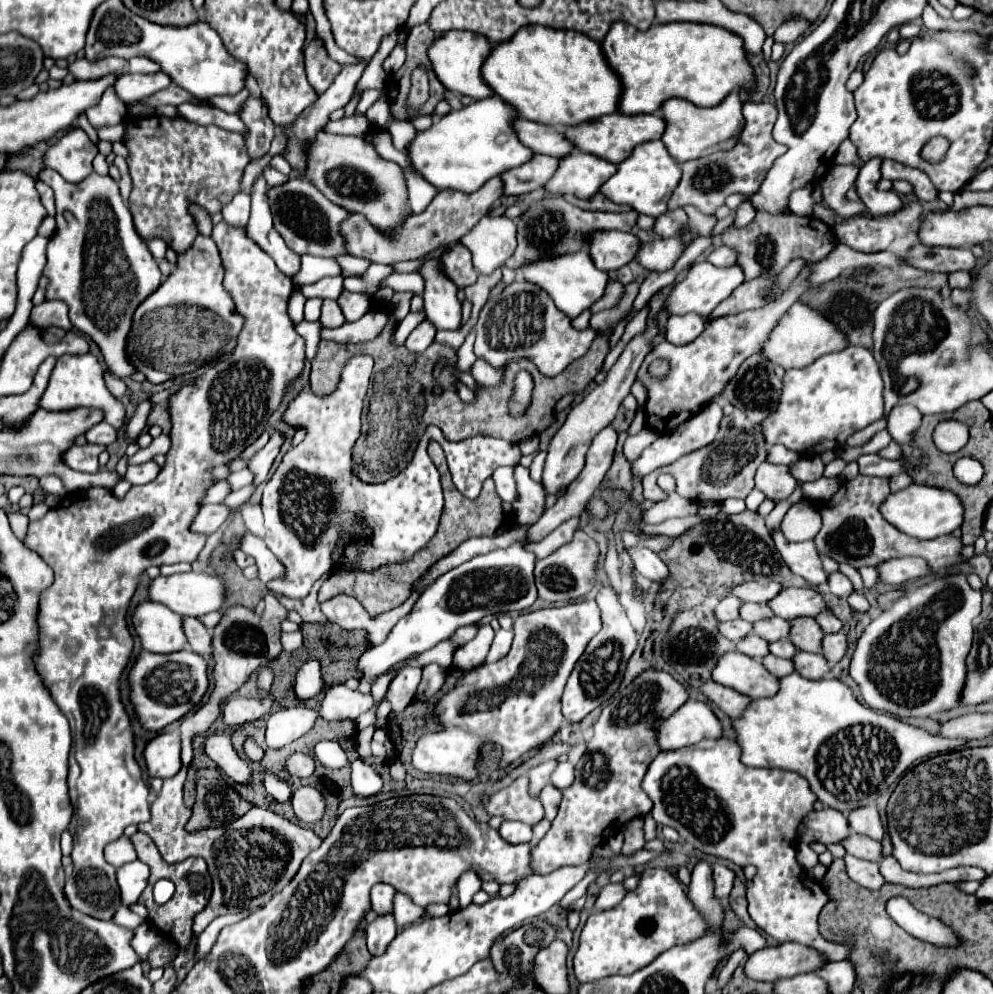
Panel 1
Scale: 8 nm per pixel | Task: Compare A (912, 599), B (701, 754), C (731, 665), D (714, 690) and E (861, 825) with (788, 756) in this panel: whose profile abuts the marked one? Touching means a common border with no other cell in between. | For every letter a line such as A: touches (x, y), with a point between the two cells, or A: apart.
A: touches (883, 712)
B: touches (775, 767)
C: touches (771, 695)
D: touches (744, 710)
E: touches (859, 807)

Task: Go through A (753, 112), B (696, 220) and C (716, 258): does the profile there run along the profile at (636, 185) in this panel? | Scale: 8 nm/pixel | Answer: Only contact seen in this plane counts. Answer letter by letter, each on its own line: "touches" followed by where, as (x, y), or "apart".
A: touches (675, 187)
B: apart
C: apart

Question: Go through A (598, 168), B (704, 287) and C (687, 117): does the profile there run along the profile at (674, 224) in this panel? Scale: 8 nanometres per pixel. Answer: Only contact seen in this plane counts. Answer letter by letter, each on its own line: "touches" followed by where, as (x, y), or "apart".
A: apart
B: apart
C: apart

